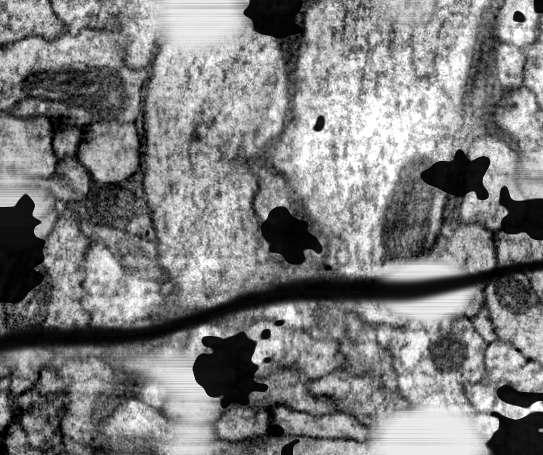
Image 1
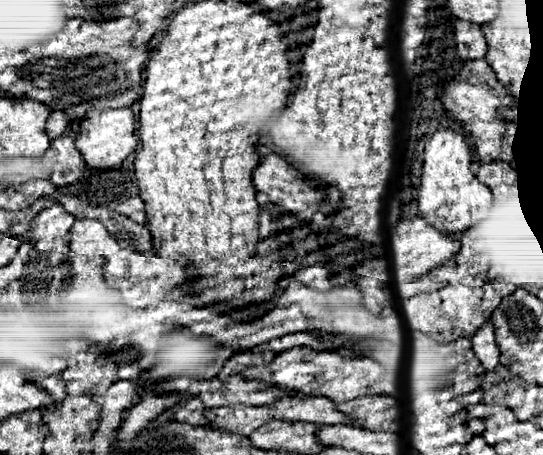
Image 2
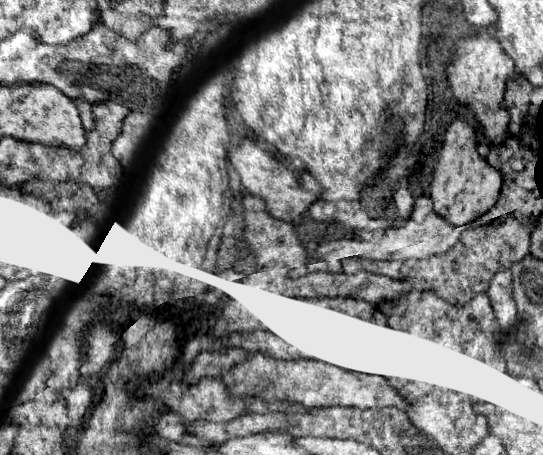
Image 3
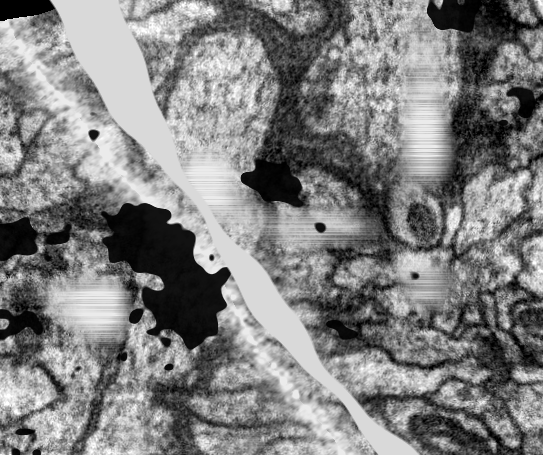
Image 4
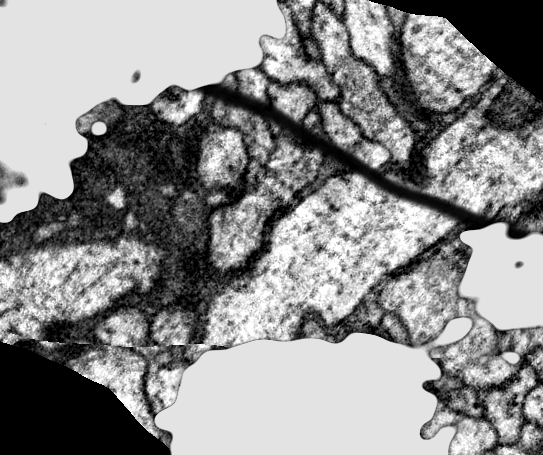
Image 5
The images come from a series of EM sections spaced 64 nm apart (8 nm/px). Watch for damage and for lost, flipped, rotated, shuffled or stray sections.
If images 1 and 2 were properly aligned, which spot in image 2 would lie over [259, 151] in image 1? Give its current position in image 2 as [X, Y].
[257, 127]

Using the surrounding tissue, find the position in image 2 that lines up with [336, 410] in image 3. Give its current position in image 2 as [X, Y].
[376, 406]

